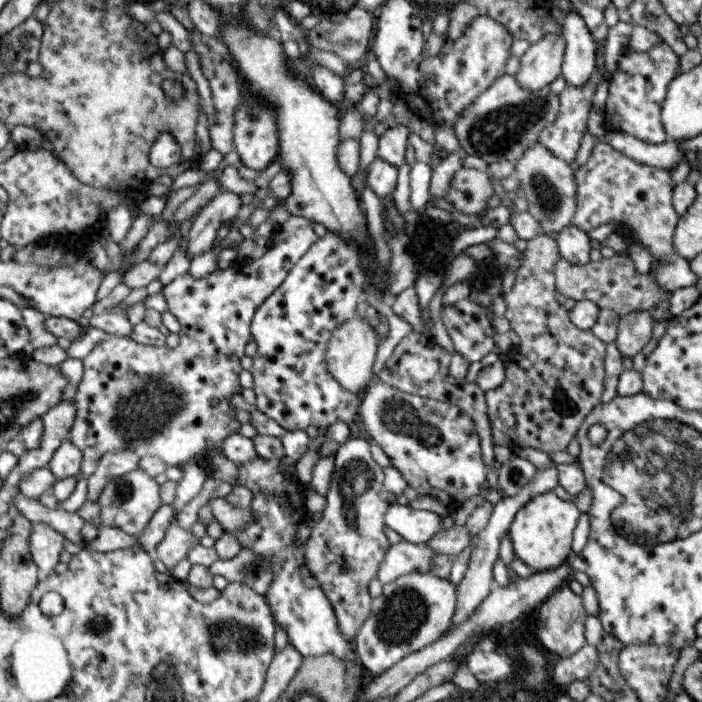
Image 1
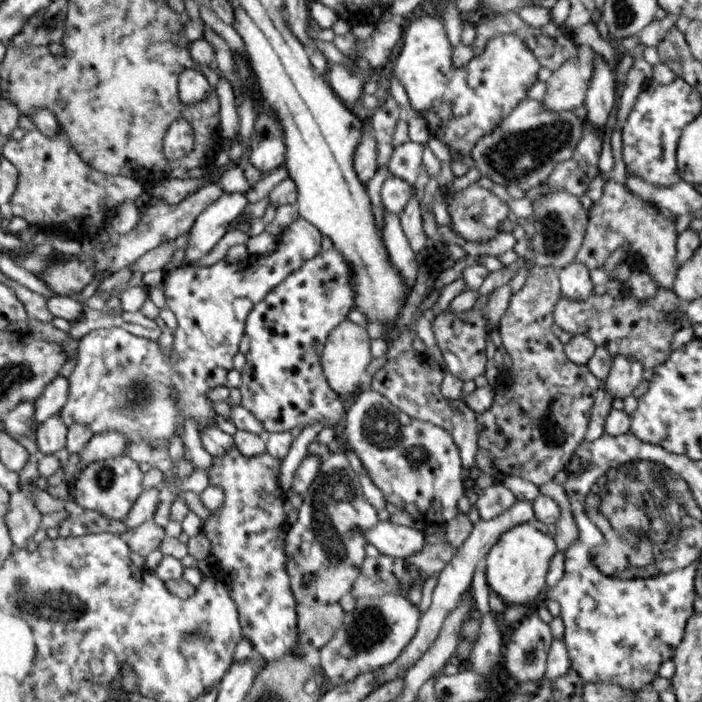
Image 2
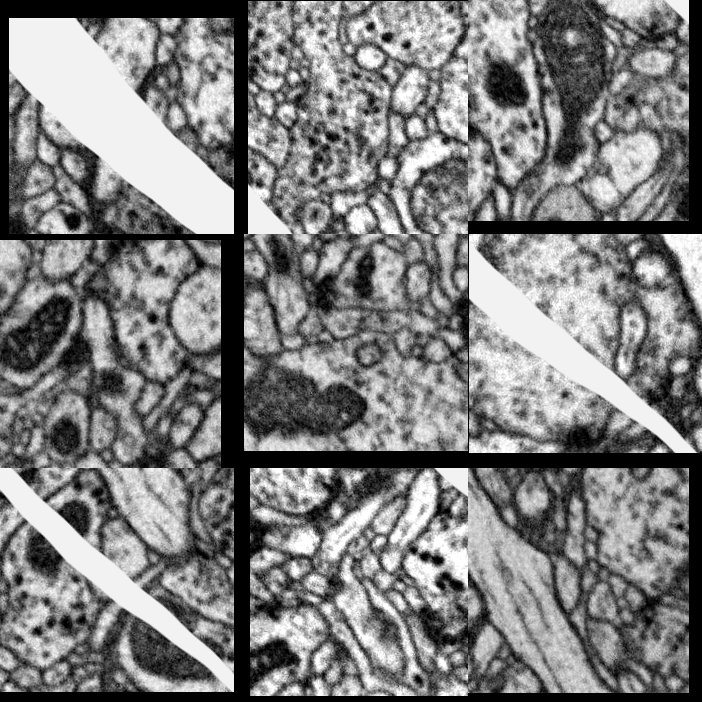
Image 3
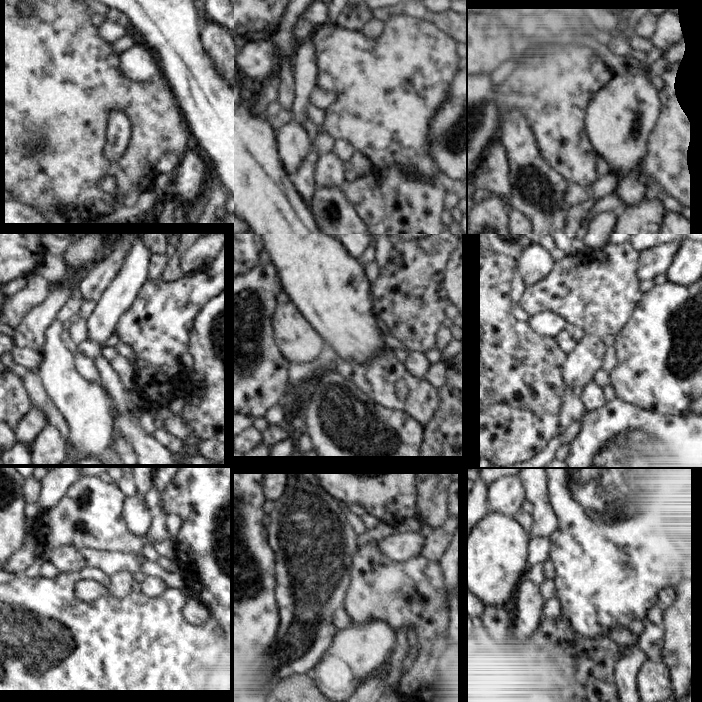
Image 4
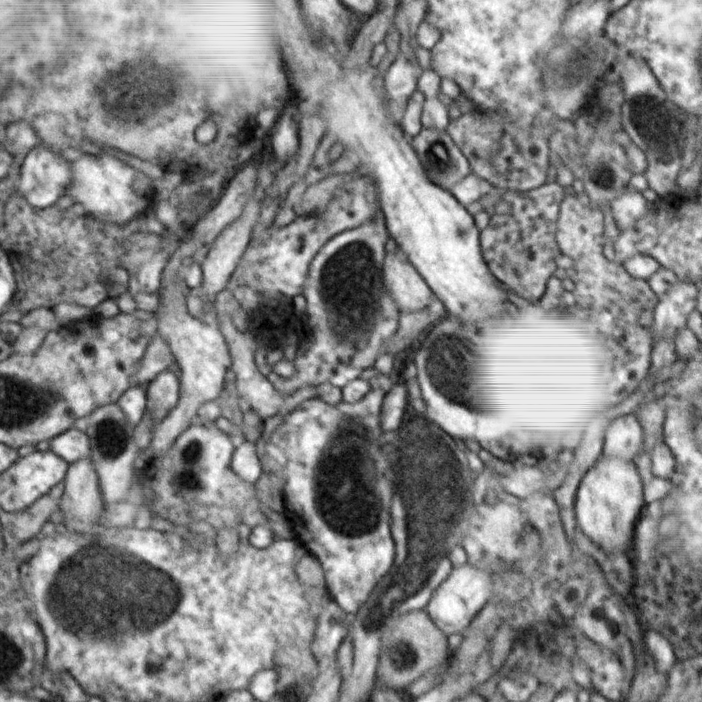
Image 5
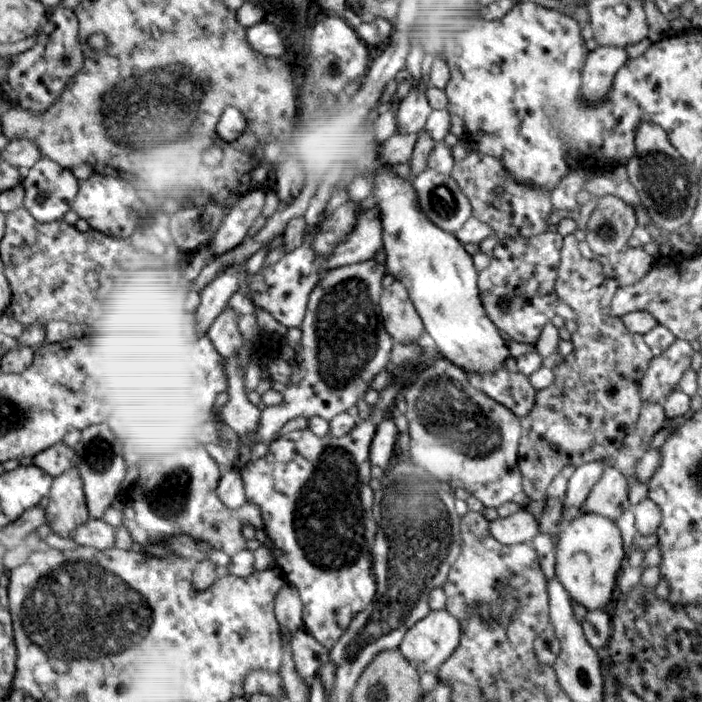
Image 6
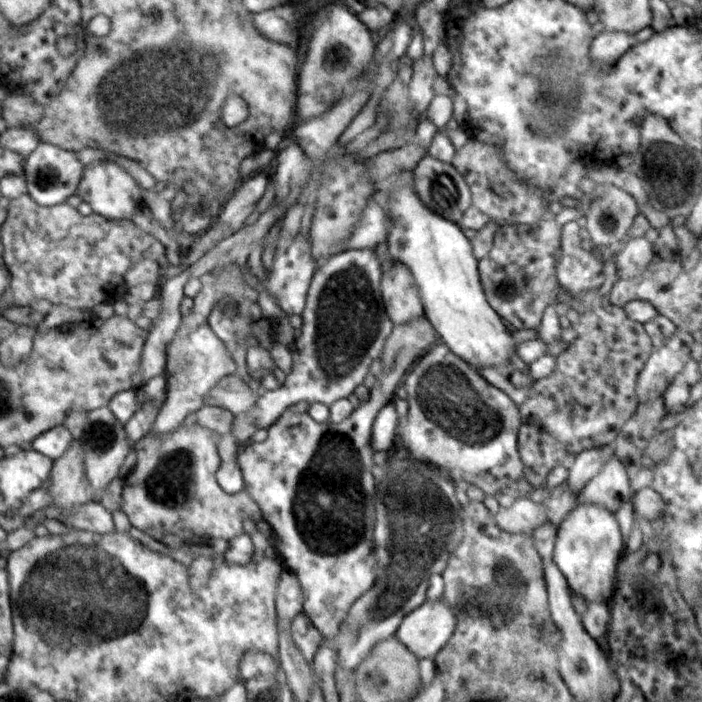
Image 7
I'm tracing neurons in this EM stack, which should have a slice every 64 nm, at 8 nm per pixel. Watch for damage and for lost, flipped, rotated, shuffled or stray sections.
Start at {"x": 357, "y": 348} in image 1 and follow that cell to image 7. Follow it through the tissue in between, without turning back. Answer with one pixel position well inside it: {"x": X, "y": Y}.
{"x": 401, "y": 294}

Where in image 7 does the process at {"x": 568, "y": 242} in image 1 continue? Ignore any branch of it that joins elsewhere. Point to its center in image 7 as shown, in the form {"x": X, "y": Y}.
{"x": 639, "y": 255}

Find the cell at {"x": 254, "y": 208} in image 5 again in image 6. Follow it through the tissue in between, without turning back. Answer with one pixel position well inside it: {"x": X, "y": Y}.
{"x": 214, "y": 298}

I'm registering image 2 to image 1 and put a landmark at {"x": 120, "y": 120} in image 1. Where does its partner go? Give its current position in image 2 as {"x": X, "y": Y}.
{"x": 136, "y": 107}

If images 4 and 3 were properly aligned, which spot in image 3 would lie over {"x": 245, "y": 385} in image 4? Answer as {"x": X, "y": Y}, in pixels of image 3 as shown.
{"x": 55, "y": 617}

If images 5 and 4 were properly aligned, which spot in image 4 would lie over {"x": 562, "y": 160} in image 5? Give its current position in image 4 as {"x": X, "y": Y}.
{"x": 456, "y": 221}

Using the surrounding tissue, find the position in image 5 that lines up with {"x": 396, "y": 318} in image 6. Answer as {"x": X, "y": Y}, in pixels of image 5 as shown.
{"x": 401, "y": 281}

